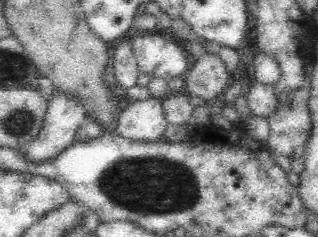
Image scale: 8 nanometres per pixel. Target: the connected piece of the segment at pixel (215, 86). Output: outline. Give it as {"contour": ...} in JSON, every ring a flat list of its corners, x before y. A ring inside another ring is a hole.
{"contour":[[219,54,202,55,194,67,184,76,183,91,187,95,200,97,213,107,222,103,224,91,230,83,230,76]]}

